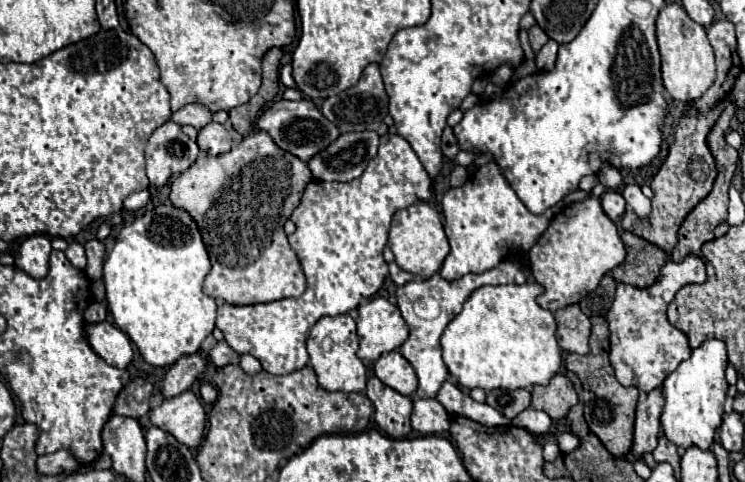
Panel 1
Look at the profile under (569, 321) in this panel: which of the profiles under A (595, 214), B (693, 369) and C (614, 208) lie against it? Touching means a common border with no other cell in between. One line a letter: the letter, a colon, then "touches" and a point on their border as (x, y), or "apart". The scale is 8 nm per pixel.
A: touches (566, 306)
B: apart
C: apart

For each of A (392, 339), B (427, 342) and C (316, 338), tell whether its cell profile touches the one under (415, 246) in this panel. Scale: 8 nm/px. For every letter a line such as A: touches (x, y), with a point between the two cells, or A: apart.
A: apart
B: touches (428, 277)
C: apart

